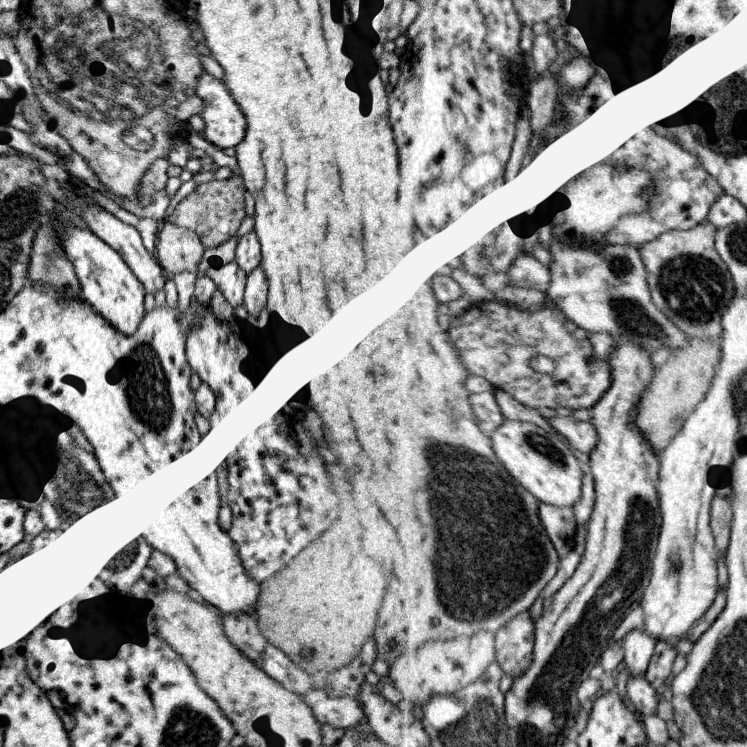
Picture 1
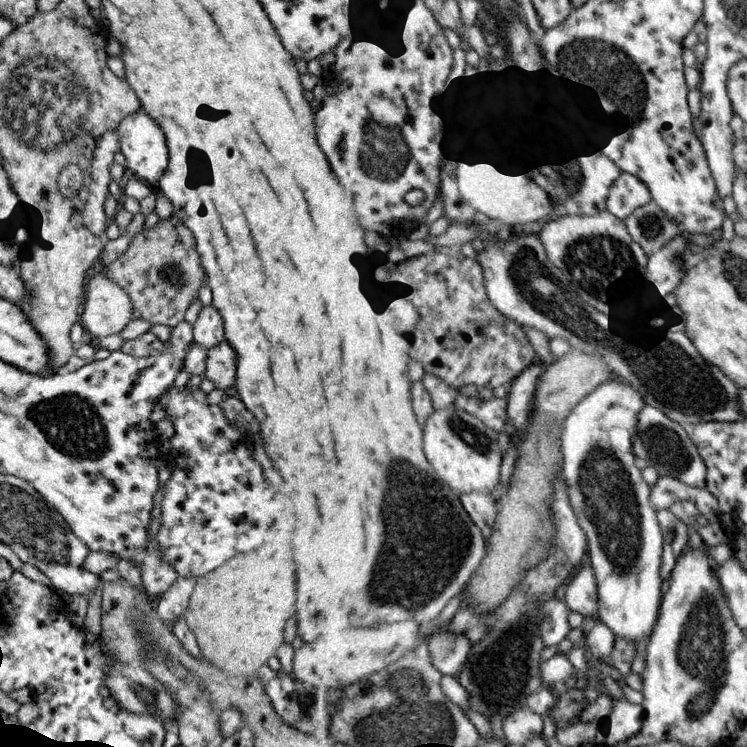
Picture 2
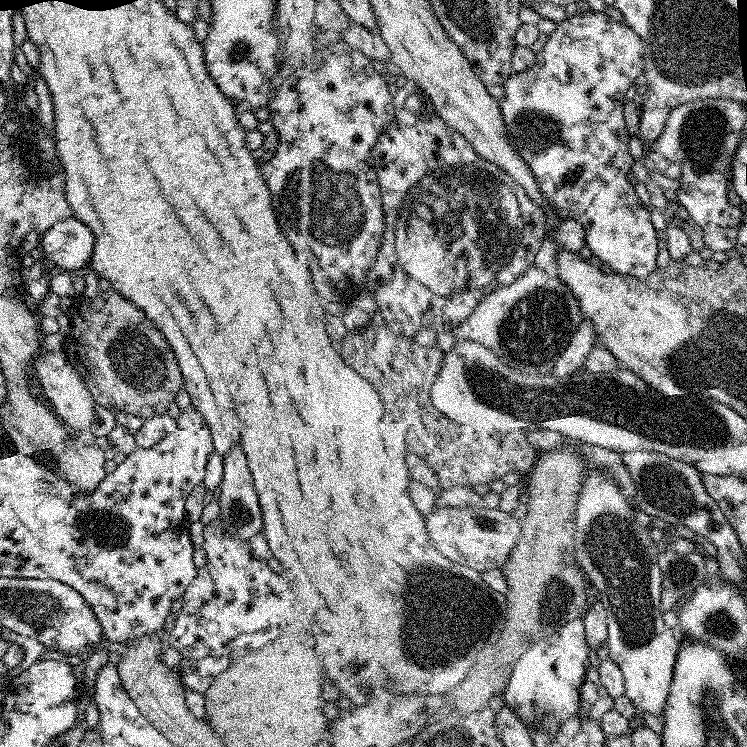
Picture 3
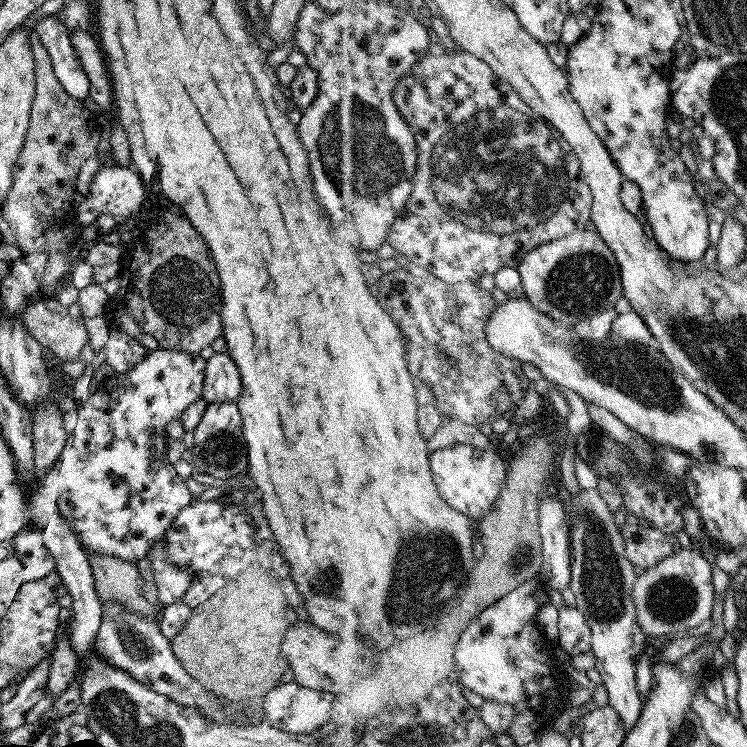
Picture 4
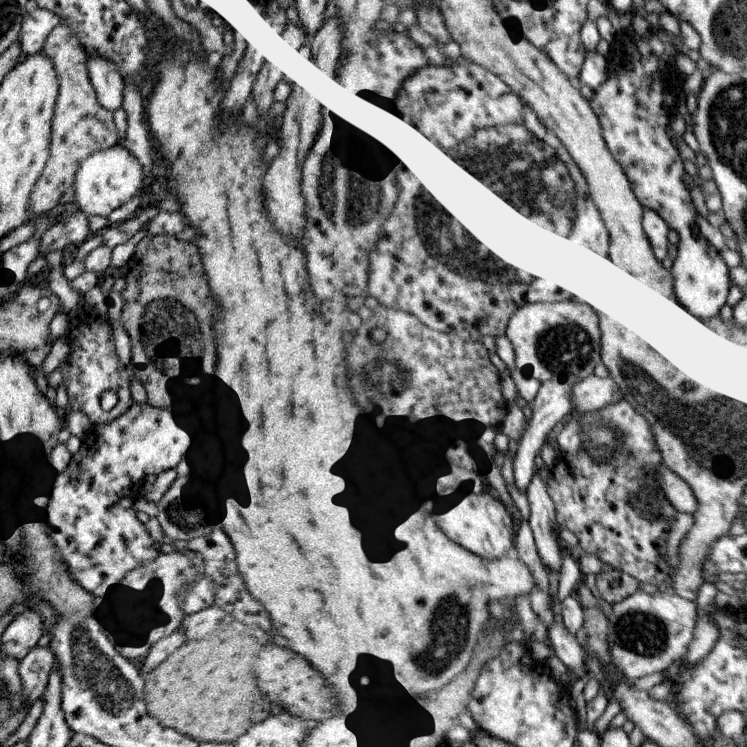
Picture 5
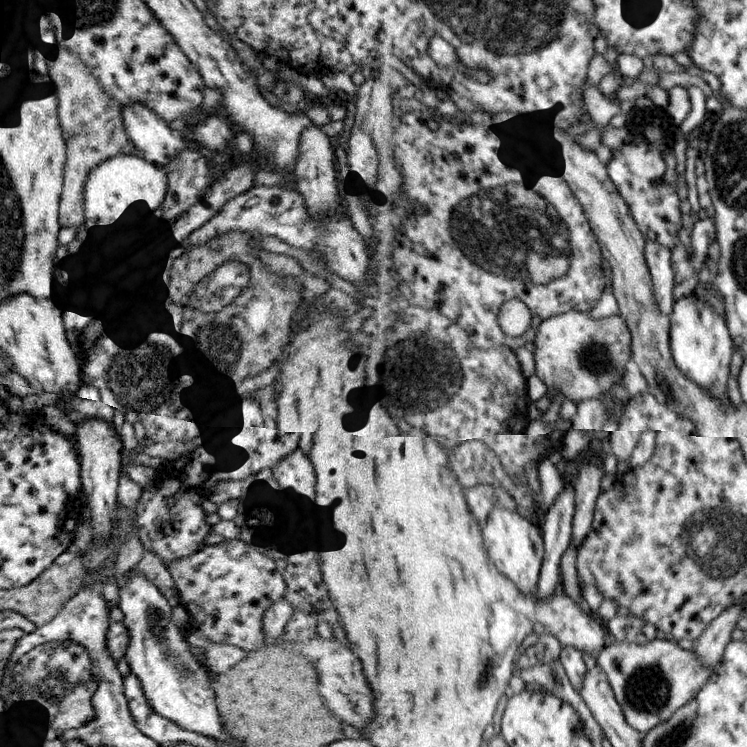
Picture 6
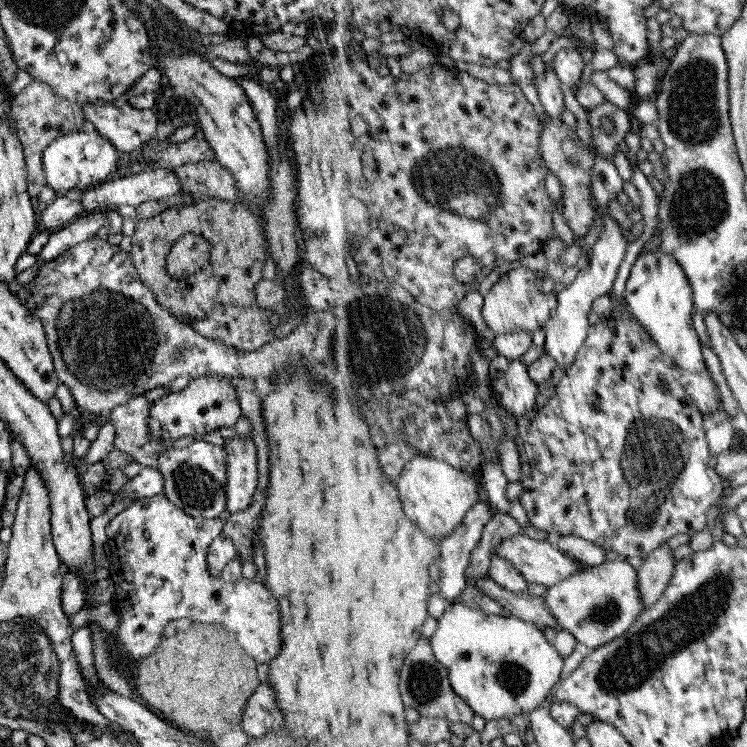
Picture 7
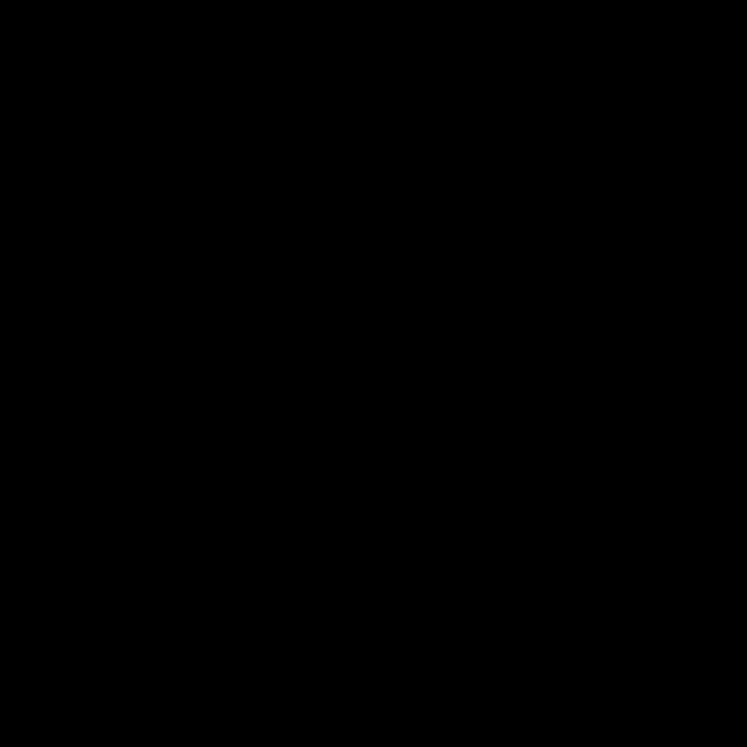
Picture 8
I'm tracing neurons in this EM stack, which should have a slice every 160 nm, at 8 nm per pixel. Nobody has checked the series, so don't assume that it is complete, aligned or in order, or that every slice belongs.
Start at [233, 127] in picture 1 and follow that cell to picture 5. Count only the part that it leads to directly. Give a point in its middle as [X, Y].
[103, 181]

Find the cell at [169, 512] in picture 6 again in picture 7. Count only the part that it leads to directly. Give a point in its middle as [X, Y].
[210, 402]

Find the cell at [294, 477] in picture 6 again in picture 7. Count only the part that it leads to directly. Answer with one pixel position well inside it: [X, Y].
[241, 453]

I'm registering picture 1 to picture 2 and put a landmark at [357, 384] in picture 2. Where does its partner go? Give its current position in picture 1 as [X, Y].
[409, 392]

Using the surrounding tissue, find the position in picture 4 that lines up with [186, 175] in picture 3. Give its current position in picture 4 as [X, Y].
[235, 113]

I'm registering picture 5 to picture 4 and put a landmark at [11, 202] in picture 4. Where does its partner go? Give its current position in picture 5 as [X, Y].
[23, 195]

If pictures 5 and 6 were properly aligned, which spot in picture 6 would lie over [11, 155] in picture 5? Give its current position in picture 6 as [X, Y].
[28, 169]

